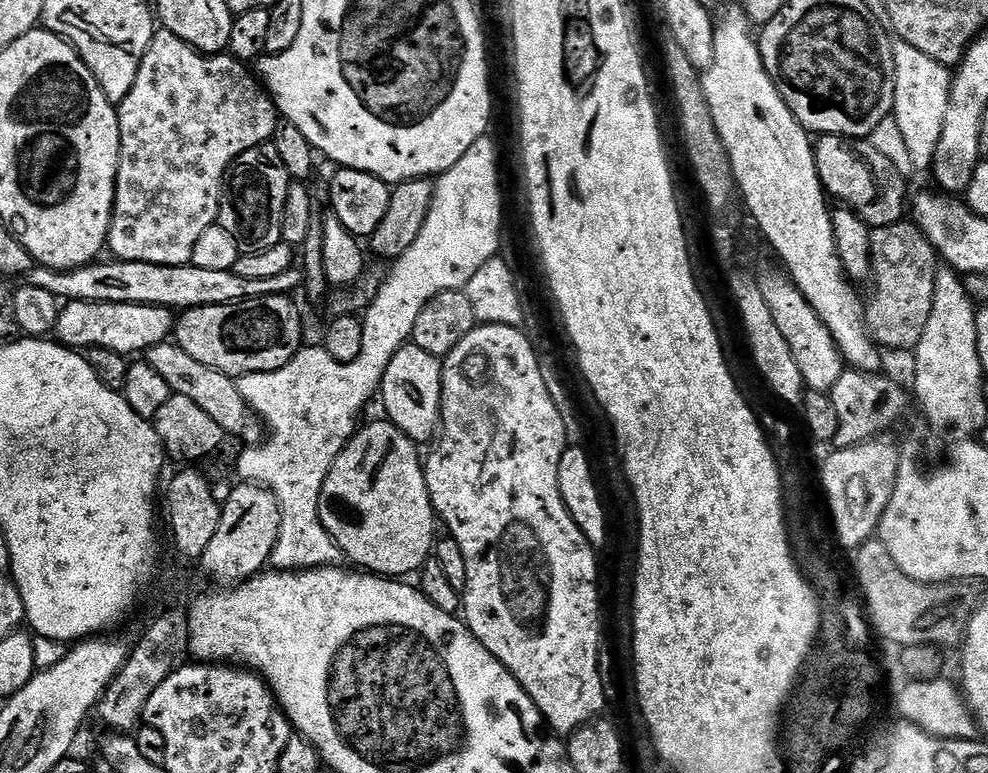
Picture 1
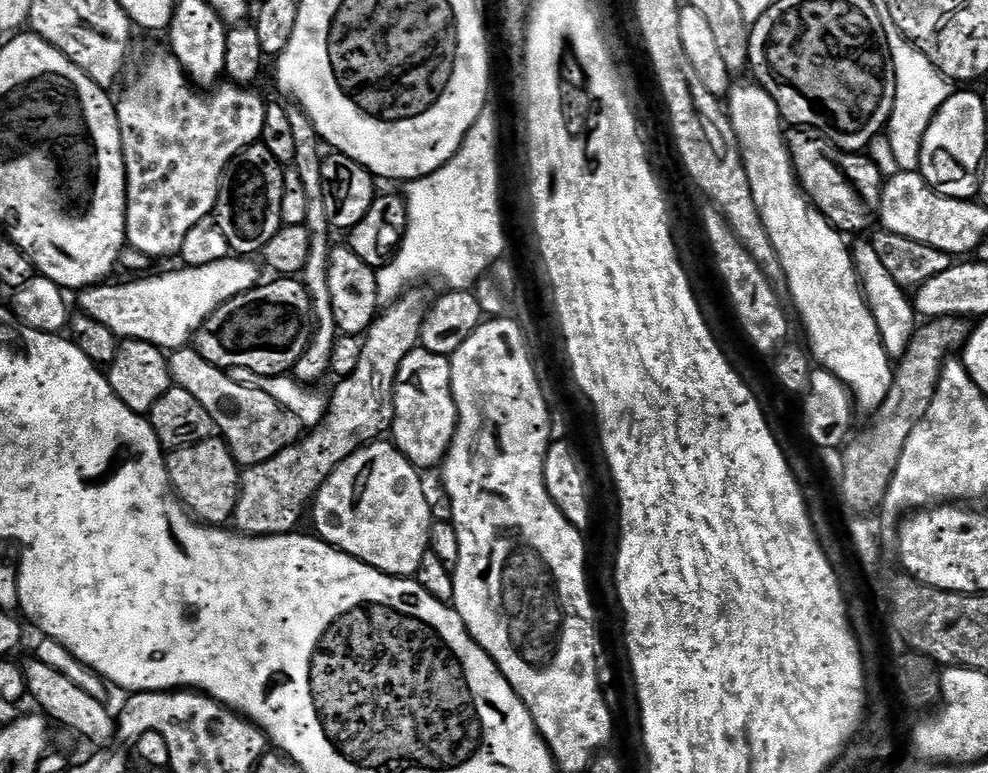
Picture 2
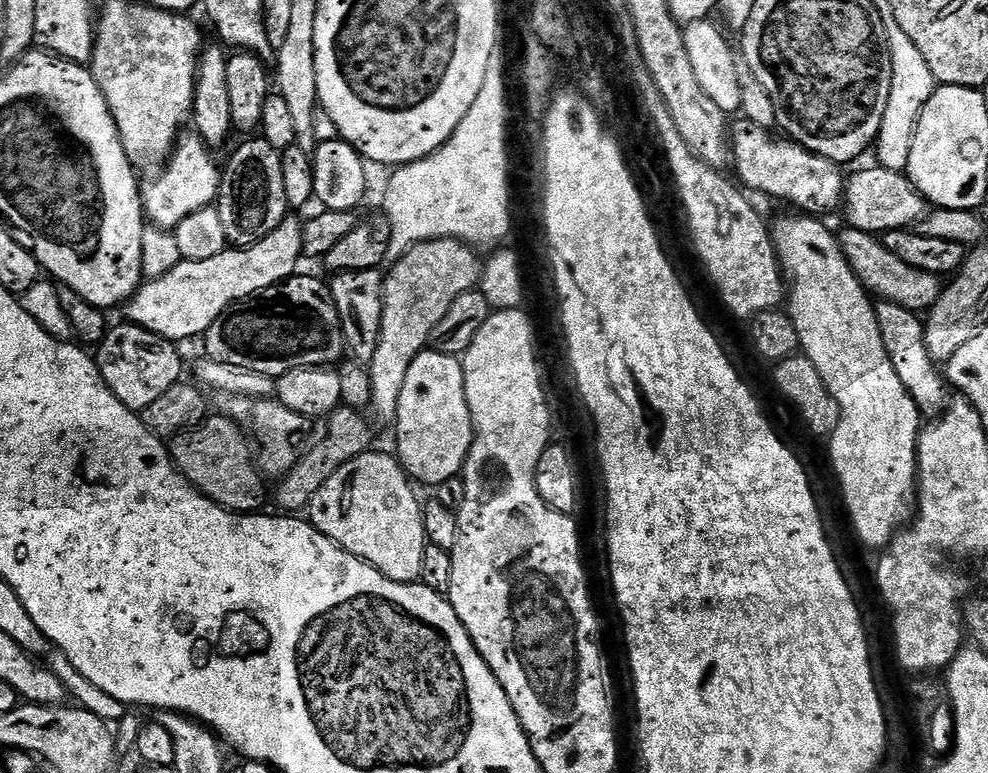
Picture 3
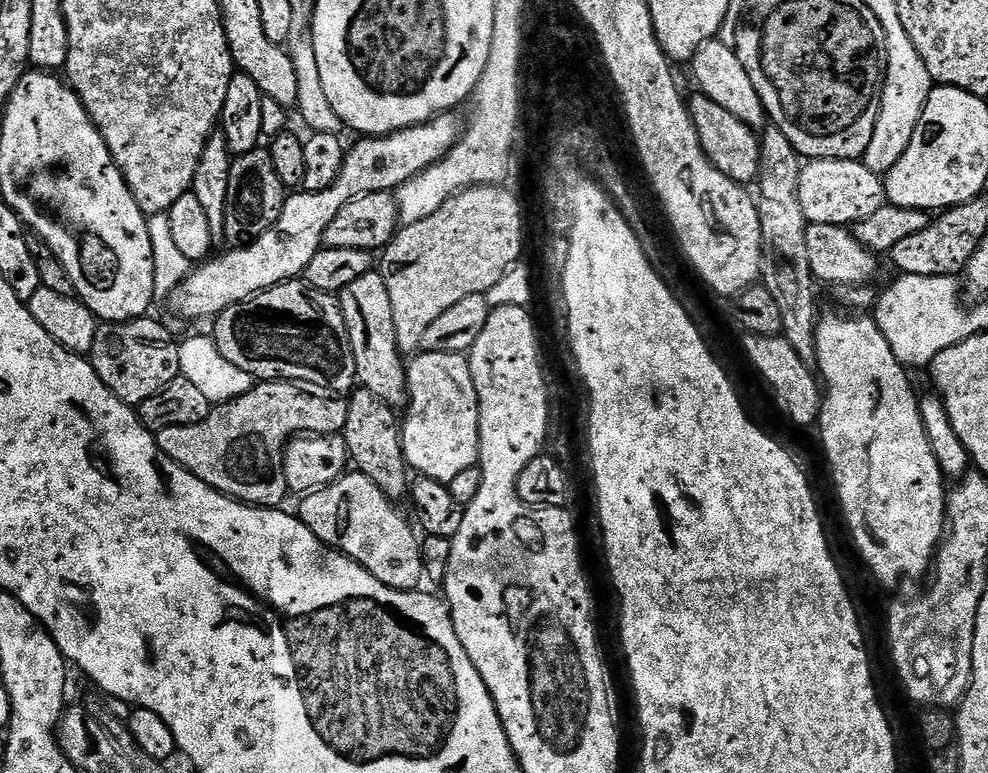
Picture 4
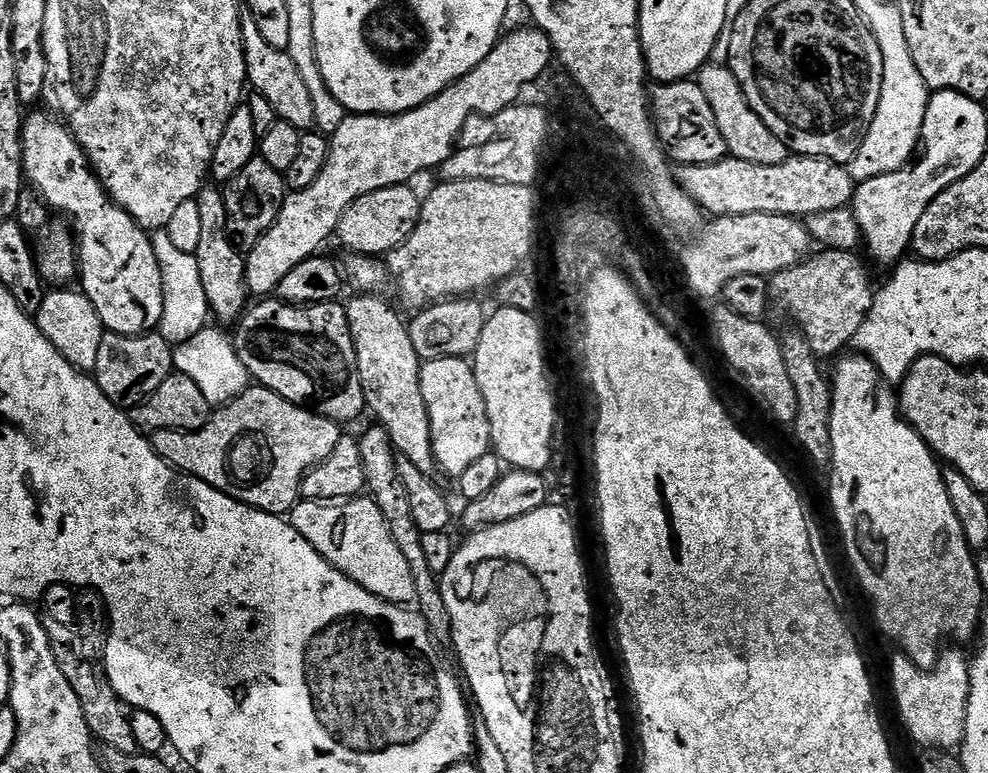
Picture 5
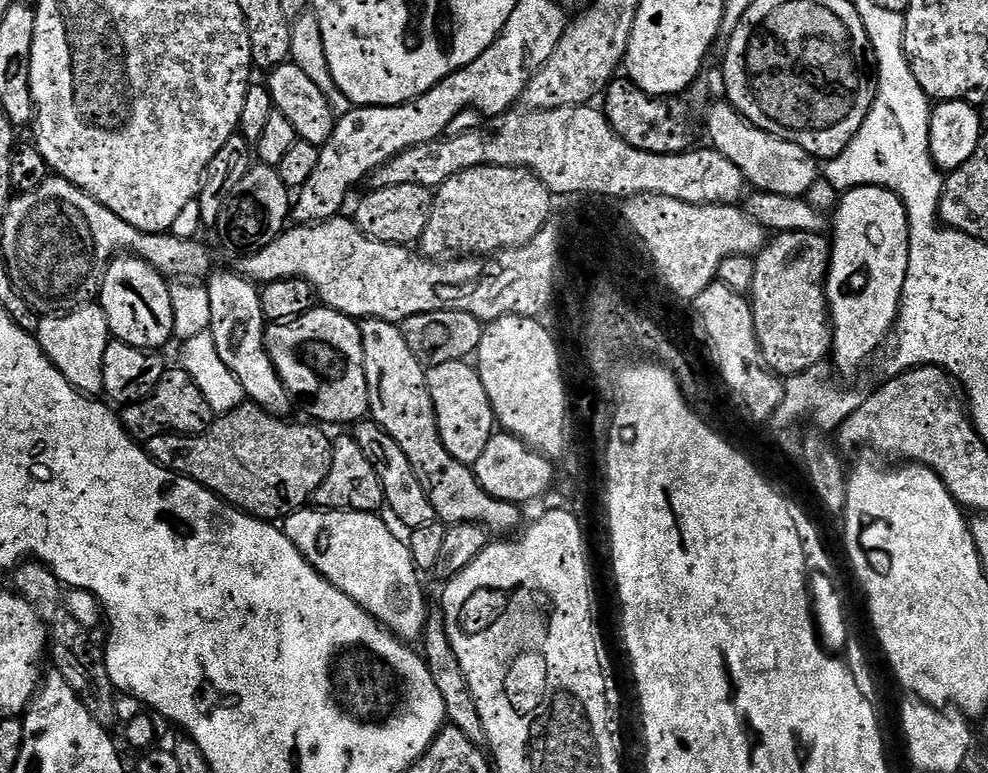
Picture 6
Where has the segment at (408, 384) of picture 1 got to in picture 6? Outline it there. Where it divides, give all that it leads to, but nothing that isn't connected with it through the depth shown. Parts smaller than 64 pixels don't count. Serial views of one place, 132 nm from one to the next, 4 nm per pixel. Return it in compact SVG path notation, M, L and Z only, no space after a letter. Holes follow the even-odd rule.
M455 360L428 368L426 375L430 398L436 411L438 430L446 450L458 462L475 466L478 458L482 458L482 450L486 450L497 427L496 415L486 394L486 386L482 386L479 372L471 363Z

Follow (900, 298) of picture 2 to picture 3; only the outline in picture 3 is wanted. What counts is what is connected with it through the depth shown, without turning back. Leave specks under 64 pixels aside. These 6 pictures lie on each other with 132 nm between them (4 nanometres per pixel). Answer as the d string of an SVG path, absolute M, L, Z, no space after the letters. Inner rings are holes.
M880 300L875 305L875 310L878 330L882 334L882 346L886 346L886 354L894 366L894 374L902 378L902 386L906 386L921 417L943 416L950 404L950 385L945 373L936 369L939 367L937 361L930 358L930 350L926 350L924 320L909 308L903 308L889 300Z

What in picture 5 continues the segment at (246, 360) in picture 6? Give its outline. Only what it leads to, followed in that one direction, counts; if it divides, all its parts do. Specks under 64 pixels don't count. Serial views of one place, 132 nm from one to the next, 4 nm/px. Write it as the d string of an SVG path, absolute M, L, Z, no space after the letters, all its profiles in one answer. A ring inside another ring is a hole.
M205 186L201 188L200 195L196 197L194 203L198 206L198 218L202 218L202 239L198 242L195 255L201 270L208 306L211 315L221 320L219 321L221 325L232 326L244 315L250 304L250 293L244 273L245 257L241 253L240 256L236 253L237 245L230 239L224 192L221 189Z

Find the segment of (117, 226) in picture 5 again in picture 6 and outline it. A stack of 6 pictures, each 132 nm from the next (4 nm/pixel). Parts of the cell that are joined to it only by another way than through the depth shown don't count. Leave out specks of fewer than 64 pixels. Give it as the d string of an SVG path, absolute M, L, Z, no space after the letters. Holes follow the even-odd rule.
M121 255L109 264L100 287L98 303L108 319L109 333L115 339L121 340L123 344L129 344L135 348L160 350L163 349L162 346L168 339L170 341L173 339L174 309L171 306L169 281L161 276L158 270L154 270L154 266L150 266L144 260L139 260L134 255Z

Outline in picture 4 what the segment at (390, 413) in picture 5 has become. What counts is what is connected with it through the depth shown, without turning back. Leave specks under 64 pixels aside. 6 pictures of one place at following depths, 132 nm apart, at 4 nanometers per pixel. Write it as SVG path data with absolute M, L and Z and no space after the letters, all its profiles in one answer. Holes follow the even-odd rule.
M379 271L367 272L343 288L338 299L350 338L350 350L354 354L359 387L370 390L370 394L382 398L382 402L403 405L408 398L408 374L405 357L394 334L394 310L390 307L390 290L386 290L386 282Z

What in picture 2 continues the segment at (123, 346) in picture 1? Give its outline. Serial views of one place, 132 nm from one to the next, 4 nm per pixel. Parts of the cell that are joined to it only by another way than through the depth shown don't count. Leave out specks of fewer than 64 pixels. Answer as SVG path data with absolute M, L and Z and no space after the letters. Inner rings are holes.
M230 254L224 260L210 262L210 266L198 266L197 268L180 266L177 272L164 272L161 276L148 274L143 278L130 279L132 281L129 284L105 282L83 289L79 293L80 306L78 308L81 313L88 315L94 322L102 322L102 325L118 338L141 340L165 350L175 350L185 347L195 337L210 318L210 314L214 314L214 310L218 310L223 304L230 302L230 298L248 292L261 283L260 272L262 273L261 265L255 259Z

